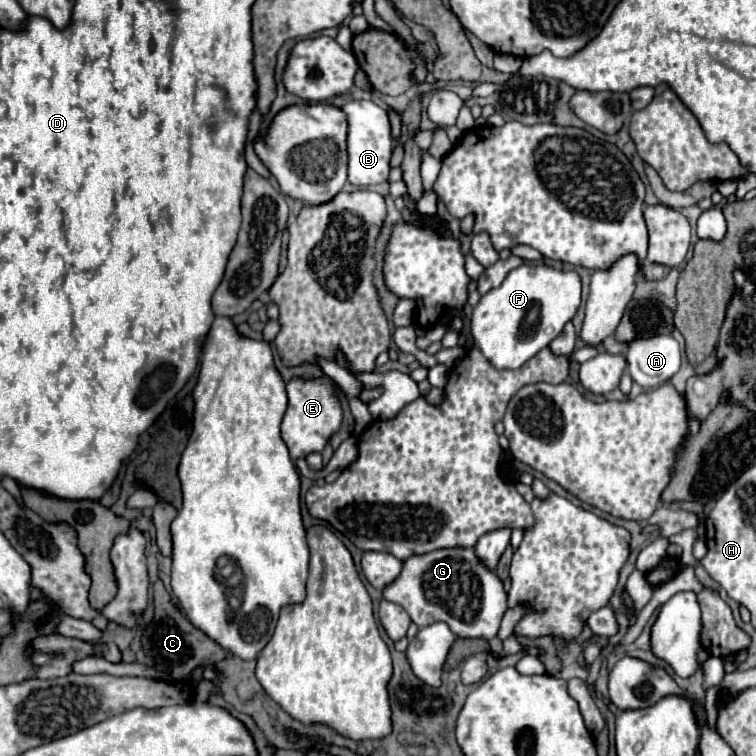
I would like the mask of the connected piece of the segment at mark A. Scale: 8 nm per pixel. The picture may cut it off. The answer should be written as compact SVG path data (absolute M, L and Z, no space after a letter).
M652 336L630 342L626 360L634 382L642 388L656 388L678 372L682 352L672 336Z

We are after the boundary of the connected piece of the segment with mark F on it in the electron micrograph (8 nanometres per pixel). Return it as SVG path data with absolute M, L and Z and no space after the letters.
M542 262L522 264L514 268L498 288L490 290L474 306L472 330L470 330L470 334L474 336L474 346L480 348L480 352L494 368L520 368L526 360L530 360L542 348L546 348L562 332L566 322L574 320L580 306L580 296L582 296L582 284L580 276L574 270L556 270Z

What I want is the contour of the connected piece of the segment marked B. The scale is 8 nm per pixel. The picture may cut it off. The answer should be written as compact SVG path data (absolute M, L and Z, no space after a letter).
M354 100L342 106L348 122L348 182L354 186L372 186L388 180L390 154L392 154L392 136L388 112L370 100Z

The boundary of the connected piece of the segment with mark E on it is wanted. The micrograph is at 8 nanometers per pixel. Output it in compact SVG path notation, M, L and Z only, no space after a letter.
M294 378L286 384L286 392L288 392L288 408L282 420L282 438L290 450L290 458L298 460L312 452L322 452L330 436L342 424L342 408L338 398L334 396L330 378L322 378L322 380Z

